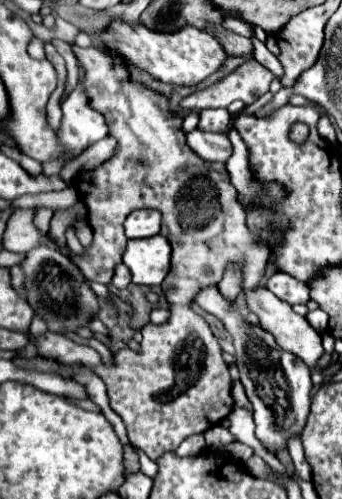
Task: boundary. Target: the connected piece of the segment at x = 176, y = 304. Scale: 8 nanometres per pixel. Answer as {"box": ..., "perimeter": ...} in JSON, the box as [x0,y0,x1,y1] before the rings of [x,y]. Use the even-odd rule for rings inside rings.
{"box":[33,46,323,460],"perimeter":[[[73,46],[73,50],[87,70],[85,86],[87,86],[87,96],[91,100],[91,106],[95,110],[103,112],[103,116],[107,118],[111,136],[117,138],[117,142],[119,142],[115,156],[109,162],[101,164],[93,172],[79,174],[79,178],[75,180],[77,192],[89,208],[89,224],[93,228],[91,248],[87,248],[85,256],[75,254],[75,262],[79,262],[79,268],[87,280],[109,284],[115,274],[115,266],[123,262],[123,252],[127,246],[127,236],[123,230],[125,218],[133,210],[139,210],[139,208],[161,210],[163,212],[161,234],[169,238],[171,248],[173,248],[171,272],[167,274],[167,278],[161,284],[163,294],[169,302],[169,318],[167,318],[167,322],[163,322],[159,326],[157,324],[143,326],[141,350],[133,352],[131,348],[123,348],[123,350],[113,352],[113,366],[105,366],[99,353],[92,347],[75,344],[73,340],[69,340],[61,334],[55,334],[55,332],[45,332],[43,336],[37,336],[33,340],[33,344],[37,348],[37,356],[41,356],[41,358],[53,358],[63,364],[82,363],[91,372],[95,372],[107,386],[107,396],[109,396],[111,408],[113,408],[113,412],[117,412],[121,416],[121,420],[127,428],[129,442],[133,446],[137,446],[139,450],[143,450],[151,460],[157,460],[165,452],[173,452],[187,436],[205,432],[213,424],[219,424],[219,420],[229,416],[229,412],[233,410],[233,396],[231,396],[233,380],[229,376],[227,364],[223,362],[221,348],[215,348],[215,338],[211,338],[211,334],[199,332],[197,316],[191,310],[193,298],[205,286],[217,286],[221,282],[227,264],[241,262],[241,272],[243,272],[241,290],[245,294],[247,310],[257,314],[259,326],[275,338],[275,342],[281,350],[295,354],[307,366],[315,366],[319,356],[323,354],[321,336],[317,330],[311,328],[311,324],[303,316],[295,314],[287,302],[279,300],[273,292],[269,292],[259,282],[259,278],[265,276],[269,255],[278,240],[279,233],[271,230],[272,239],[269,240],[261,235],[253,235],[247,230],[243,208],[237,202],[237,190],[229,180],[229,172],[227,172],[225,164],[211,164],[211,162],[205,162],[199,156],[195,156],[195,152],[185,144],[185,132],[181,130],[183,120],[169,110],[167,98],[161,94],[155,94],[153,90],[149,90],[141,84],[135,84],[129,78],[129,72],[123,64],[113,62],[113,58],[109,58],[103,50],[99,50],[95,46],[93,48]],[[263,240],[266,241],[264,246],[261,244]]]}

